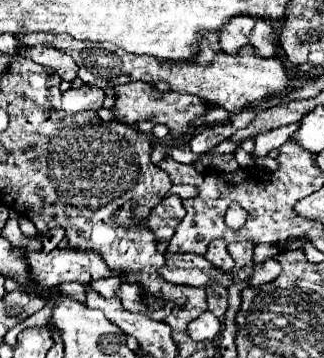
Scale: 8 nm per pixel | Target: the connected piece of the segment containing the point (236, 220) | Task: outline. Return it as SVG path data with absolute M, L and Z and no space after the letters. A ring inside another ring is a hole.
M233 203L227 209L224 219L227 226L233 227L233 229L241 229L245 223L245 211Z

